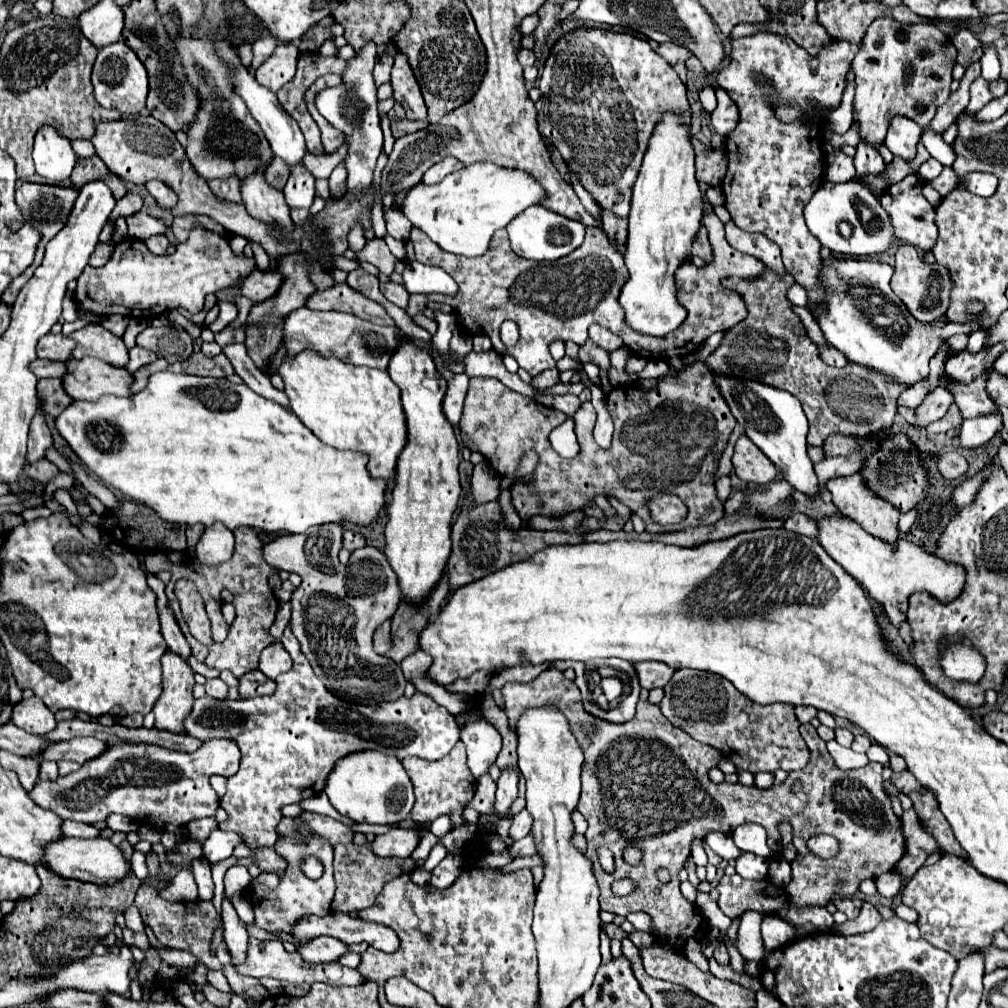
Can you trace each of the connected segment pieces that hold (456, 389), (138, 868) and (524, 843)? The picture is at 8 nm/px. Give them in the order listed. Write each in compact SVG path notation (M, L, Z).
M458 374L456 378L452 378L448 382L448 390L446 390L446 396L442 402L442 412L452 426L456 426L460 422L462 404L464 404L464 396L468 390L468 380L470 378L466 374Z
M134 852L130 864L132 864L134 874L136 874L140 880L144 880L144 878L148 876L148 870L146 870L146 856L144 856L142 852Z
M528 834L526 838L522 838L520 842L514 842L512 846L508 846L508 852L512 858L518 858L518 856L532 856L536 854L536 846L532 842L532 834Z

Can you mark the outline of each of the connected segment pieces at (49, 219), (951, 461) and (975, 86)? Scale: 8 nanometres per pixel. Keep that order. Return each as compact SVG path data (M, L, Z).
M24 182L24 184L16 190L16 204L18 204L18 208L20 208L24 220L30 222L30 224L42 234L42 238L40 238L40 242L38 242L34 262L32 262L32 264L26 268L26 272L20 274L20 276L10 284L10 288L4 292L4 296L2 296L4 304L10 306L10 304L16 300L18 290L32 278L34 270L40 266L40 262L42 262L42 258L44 258L44 246L48 244L50 238L54 238L54 236L66 226L66 220L68 220L68 214L72 212L72 206L74 206L76 196L78 196L78 190L76 190L76 188L64 188L64 186L52 186L52 184L34 184L34 182Z
M946 452L946 454L942 454L942 456L938 458L938 468L940 468L940 474L942 474L944 478L952 480L952 478L960 478L960 476L966 474L968 462L966 462L966 458L964 458L962 454L958 454L958 452Z
M980 76L980 78L976 78L974 82L972 82L972 86L970 86L970 104L966 106L966 110L964 110L964 114L974 114L974 112L978 112L984 104L988 104L992 100L992 94L990 94L990 90L988 90L988 82Z

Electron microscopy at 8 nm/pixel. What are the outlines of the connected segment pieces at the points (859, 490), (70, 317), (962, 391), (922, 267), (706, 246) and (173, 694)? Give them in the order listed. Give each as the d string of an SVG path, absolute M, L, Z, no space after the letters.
M852 474L852 476L842 476L842 478L834 478L832 482L828 482L828 490L832 494L832 502L836 504L836 508L852 518L854 522L858 522L866 532L870 532L872 536L896 546L898 538L900 538L900 530L898 530L898 518L900 512L894 506L888 506L888 502L880 502L880 498L876 498L866 486L864 480L860 478L860 474Z
M66 293L63 299L62 317L66 322L73 322L78 319L75 300Z
M944 374L940 376L940 386L946 386L954 392L954 402L958 404L964 418L978 418L978 416L996 414L998 406L988 398L988 394L984 390L984 382L986 382L986 374L982 374L980 378L976 378L968 386L946 382Z
M900 246L896 252L896 266L892 276L892 290L902 298L902 302L908 306L914 318L920 322L934 322L942 316L946 316L946 310L950 306L950 292L954 288L954 282L950 278L948 268L940 264L928 264L922 256L918 256L914 246Z
M702 226L700 228L700 234L694 242L694 248L692 248L692 256L700 256L706 260L706 264L712 264L714 262L714 254L712 254L712 246L710 246L710 240L708 240L708 230Z
M166 652L162 658L162 694L152 708L156 730L184 734L184 720L192 712L194 704L192 686L192 668L180 656Z

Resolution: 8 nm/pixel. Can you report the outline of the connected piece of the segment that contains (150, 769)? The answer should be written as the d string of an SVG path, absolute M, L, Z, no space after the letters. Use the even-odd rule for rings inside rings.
M212 738L204 742L202 748L196 750L194 754L168 750L156 744L146 744L146 742L108 742L106 752L100 754L98 758L84 762L78 772L58 778L56 782L36 782L36 786L30 790L30 798L38 806L52 810L64 820L70 818L76 822L94 824L94 822L106 820L108 814L116 812L136 820L138 824L148 824L166 832L176 832L180 826L184 826L190 820L216 814L220 804L218 804L216 792L208 784L208 776L212 774L232 776L238 772L238 766L240 766L240 748L234 740L228 740L228 738Z

